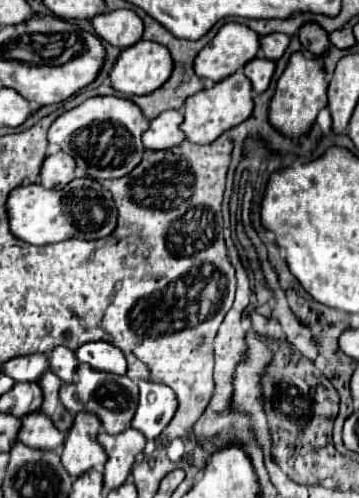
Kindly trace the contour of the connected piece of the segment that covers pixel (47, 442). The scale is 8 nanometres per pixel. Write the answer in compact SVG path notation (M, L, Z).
M33 412L33 414L25 414L25 418L21 418L21 430L17 432L17 438L31 448L57 450L57 448L61 448L65 434L59 432L45 414Z

